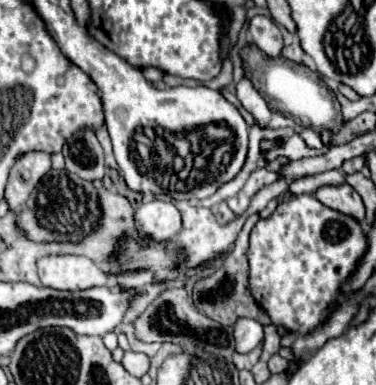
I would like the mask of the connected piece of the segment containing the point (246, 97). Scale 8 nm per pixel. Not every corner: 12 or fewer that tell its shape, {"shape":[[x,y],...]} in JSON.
{"shape":[[250,78],[236,84],[242,106],[266,126],[270,108]]}

